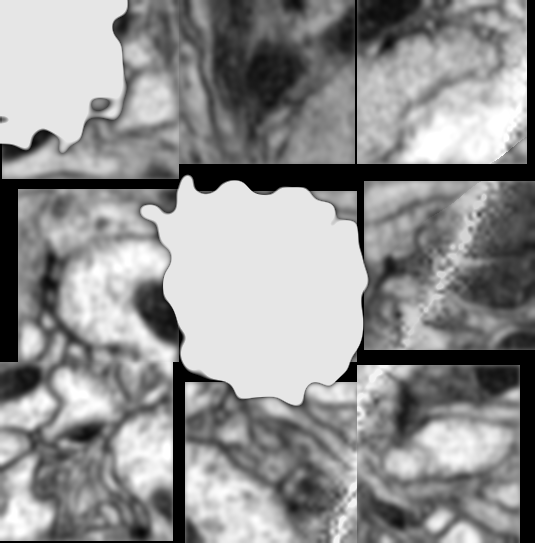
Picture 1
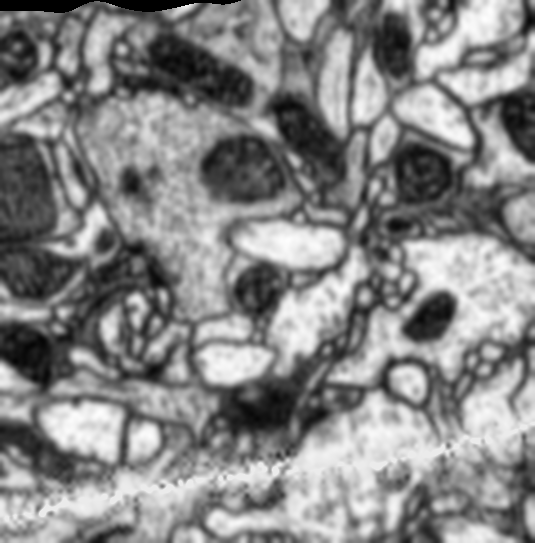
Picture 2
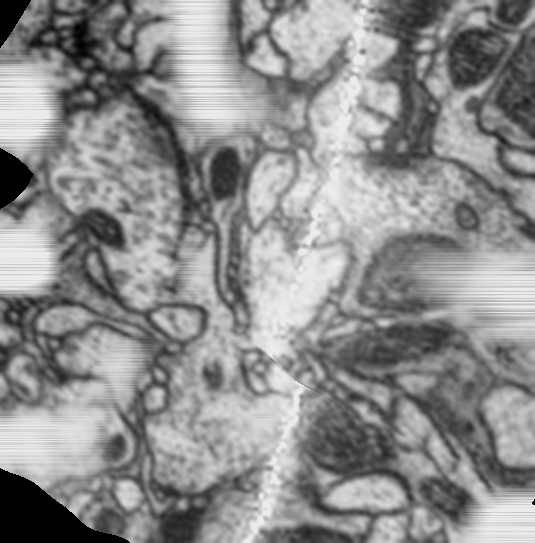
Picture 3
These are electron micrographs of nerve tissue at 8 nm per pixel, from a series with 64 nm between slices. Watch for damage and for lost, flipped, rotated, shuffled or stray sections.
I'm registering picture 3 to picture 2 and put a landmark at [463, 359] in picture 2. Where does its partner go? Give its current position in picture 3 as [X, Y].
[166, 373]

